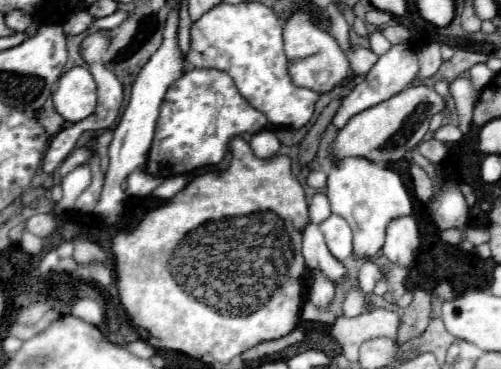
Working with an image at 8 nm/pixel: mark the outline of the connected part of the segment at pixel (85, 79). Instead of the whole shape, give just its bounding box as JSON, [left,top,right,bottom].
[54,66,96,122]

